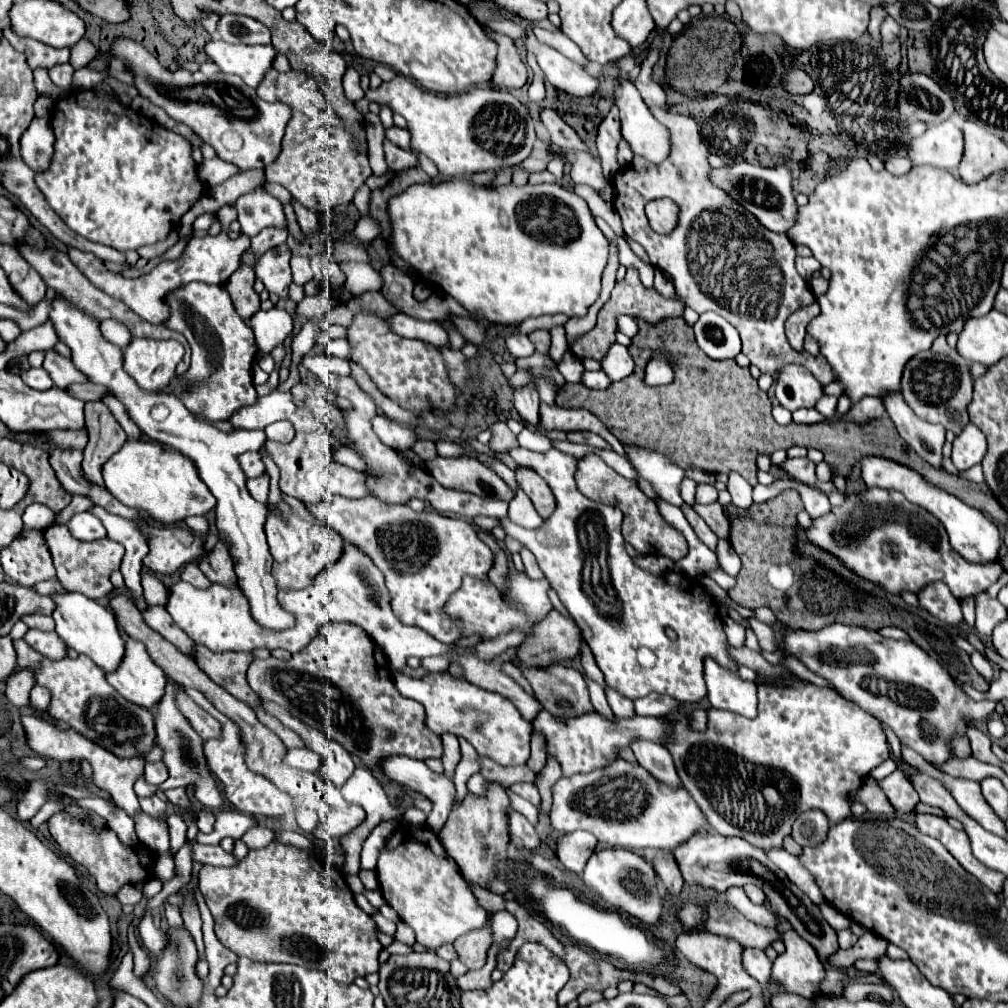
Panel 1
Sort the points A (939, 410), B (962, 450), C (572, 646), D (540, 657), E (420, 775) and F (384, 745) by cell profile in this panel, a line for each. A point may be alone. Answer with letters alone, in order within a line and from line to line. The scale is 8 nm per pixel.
A
B
C D
E
F

